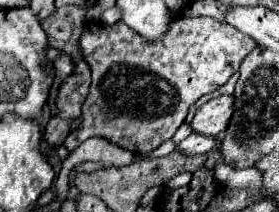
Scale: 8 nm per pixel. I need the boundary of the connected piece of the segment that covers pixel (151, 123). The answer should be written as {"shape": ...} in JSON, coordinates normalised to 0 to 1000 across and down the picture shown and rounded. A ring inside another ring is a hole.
{"shape":[[[749,75],[620,94],[606,151],[563,198],[513,189],[441,104],[419,104],[405,123],[312,104],[290,179],[290,245],[326,311],[326,415],[312,472],[297,481],[297,566],[276,613],[247,623],[247,642],[233,651],[233,689],[247,708],[269,708],[312,651],[355,642],[491,736],[527,736],[627,632],[627,613],[656,585],[685,491],[699,491],[728,443],[756,443],[814,387],[814,368],[864,311],[871,274],[914,217],[921,208],[900,170]]]}

